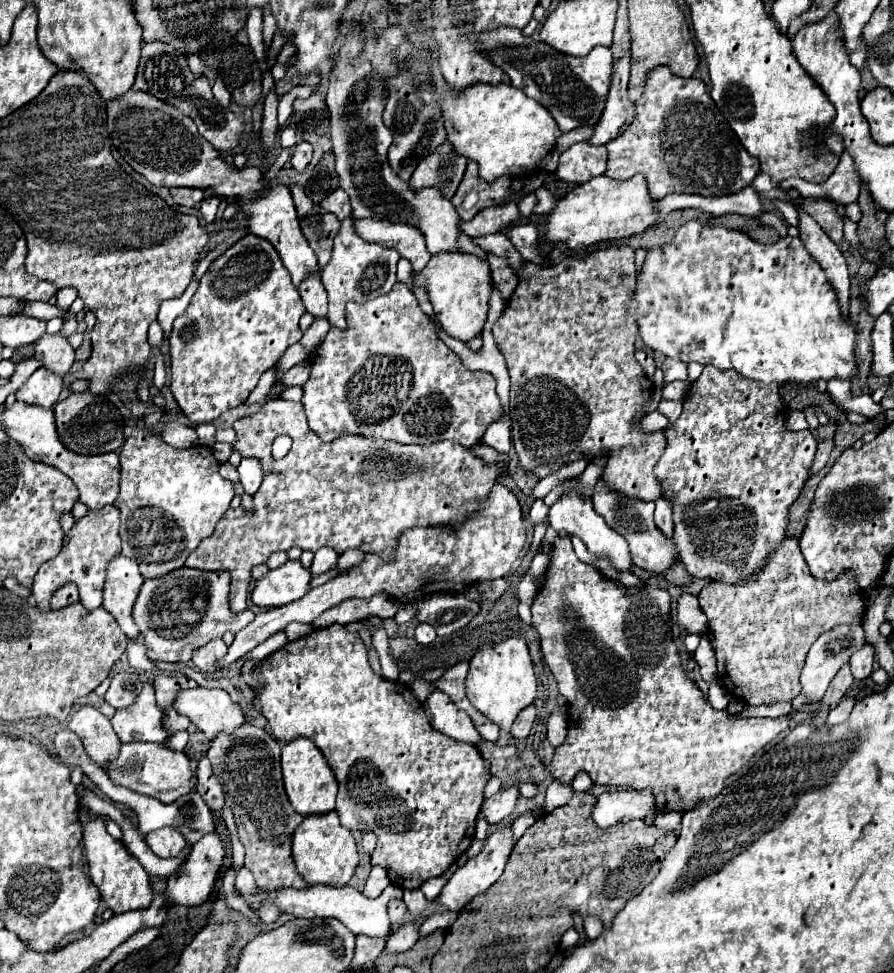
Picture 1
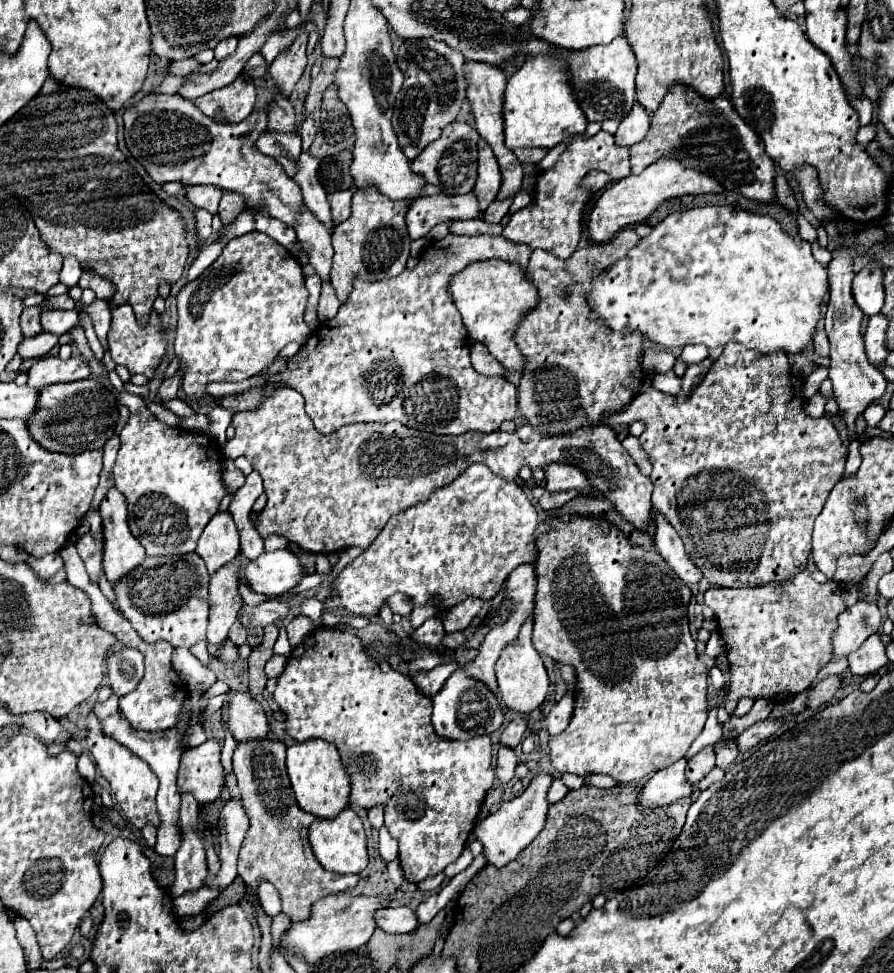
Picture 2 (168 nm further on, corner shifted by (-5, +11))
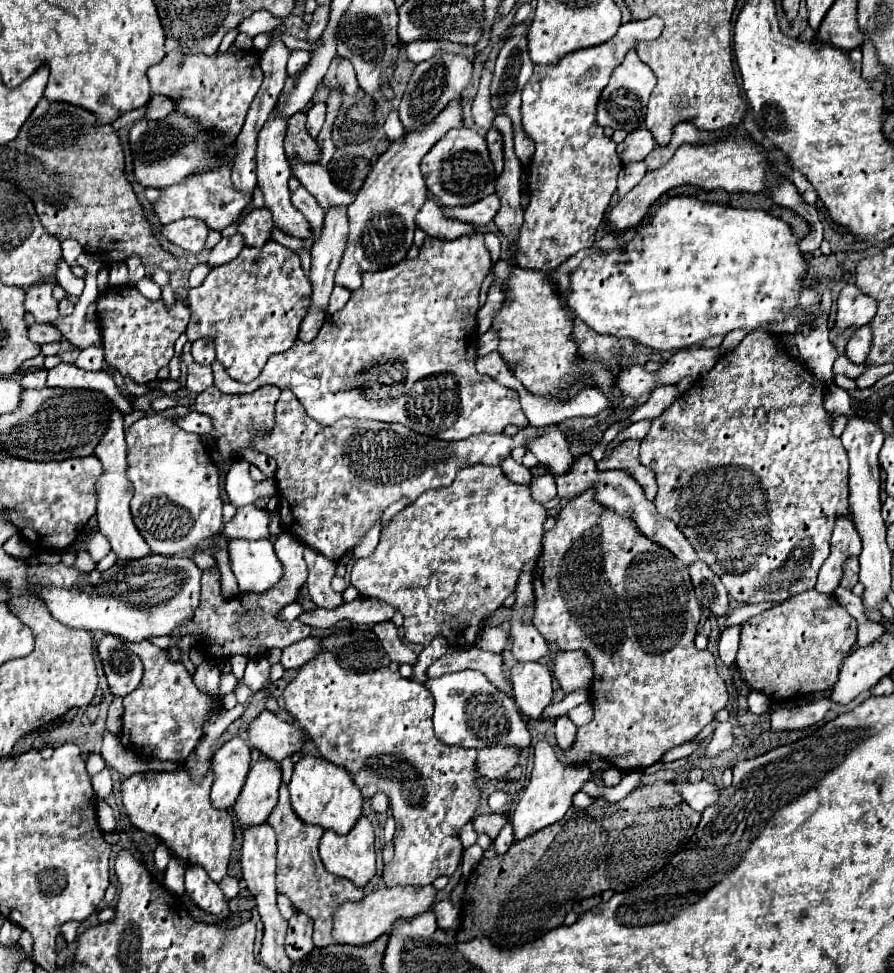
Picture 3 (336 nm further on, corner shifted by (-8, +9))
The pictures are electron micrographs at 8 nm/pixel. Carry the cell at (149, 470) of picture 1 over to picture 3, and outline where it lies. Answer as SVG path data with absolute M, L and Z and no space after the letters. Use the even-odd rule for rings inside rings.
M145 415L125 431L127 441L127 477L133 483L135 495L131 499L133 521L157 555L189 555L199 545L215 537L223 527L221 495L219 495L219 471L211 463L211 457L199 435L187 433L173 421L161 415Z

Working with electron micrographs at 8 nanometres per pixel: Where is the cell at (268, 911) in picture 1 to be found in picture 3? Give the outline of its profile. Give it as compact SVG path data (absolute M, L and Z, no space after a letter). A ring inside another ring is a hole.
M281 783L281 787L279 787L279 799L277 799L277 805L273 807L271 815L267 817L267 823L277 833L277 891L287 895L293 901L293 905L297 907L297 911L305 913L313 921L315 947L331 945L333 943L333 937L331 937L333 907L337 907L337 903L343 903L343 901L363 899L363 895L365 895L363 889L355 887L345 877L331 875L323 867L323 863L319 859L319 851L317 851L319 839L323 835L323 827L307 825L295 815L291 801L289 801L289 787L285 783Z

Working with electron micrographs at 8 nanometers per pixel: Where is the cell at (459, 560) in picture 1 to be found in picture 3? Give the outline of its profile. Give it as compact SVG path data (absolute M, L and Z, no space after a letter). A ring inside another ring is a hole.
M483 463L465 467L449 487L427 491L389 521L381 533L377 549L367 559L355 561L351 569L351 585L361 597L381 599L397 607L405 617L405 639L411 643L427 645L435 635L443 635L449 645L473 645L483 617L501 607L501 603L513 593L523 565L541 555L545 519L547 511L531 499L529 487L509 481L501 467L489 467Z

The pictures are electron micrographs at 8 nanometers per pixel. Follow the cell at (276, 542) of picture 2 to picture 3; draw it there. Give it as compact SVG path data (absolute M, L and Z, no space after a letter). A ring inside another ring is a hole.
M243 507L237 515L225 523L223 535L227 539L271 539L269 513L259 507Z

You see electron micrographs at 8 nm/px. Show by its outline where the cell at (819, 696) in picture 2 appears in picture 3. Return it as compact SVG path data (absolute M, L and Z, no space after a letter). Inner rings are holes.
M819 699L809 703L803 709L775 709L769 713L771 729L773 731L793 731L793 729L805 729L815 725L825 717L825 713L831 707L831 699Z

